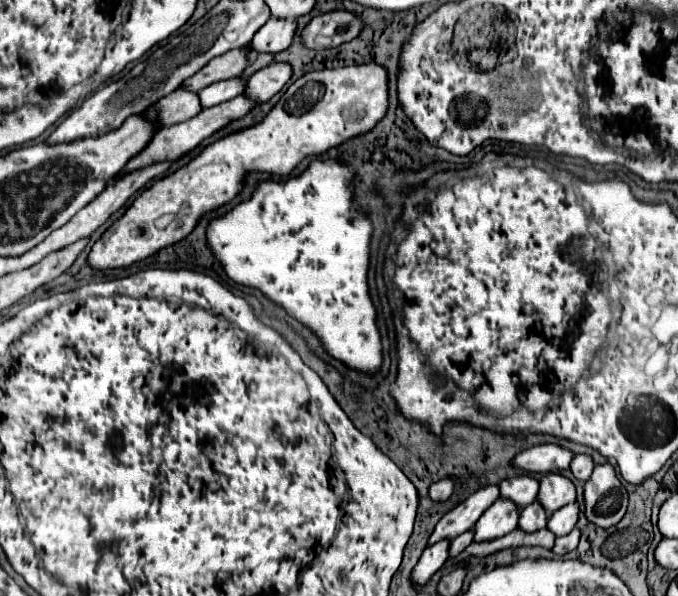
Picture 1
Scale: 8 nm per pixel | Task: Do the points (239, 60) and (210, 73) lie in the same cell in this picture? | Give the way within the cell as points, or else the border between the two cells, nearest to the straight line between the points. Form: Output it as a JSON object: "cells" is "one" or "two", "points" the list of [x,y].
{"cells":"one","points":[[226,73]]}

